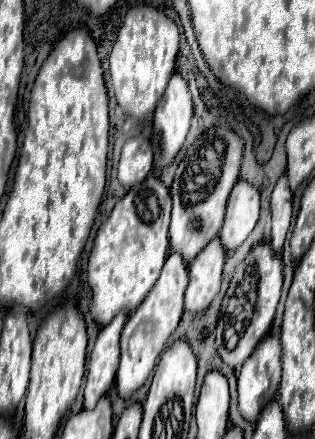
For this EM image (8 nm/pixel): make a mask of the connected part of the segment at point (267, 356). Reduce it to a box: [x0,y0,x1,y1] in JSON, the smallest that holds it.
[238,334,282,422]

